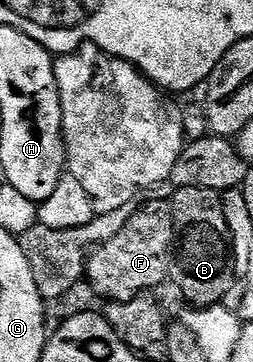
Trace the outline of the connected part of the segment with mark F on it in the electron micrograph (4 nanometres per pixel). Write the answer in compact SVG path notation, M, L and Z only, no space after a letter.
M146 199L135 214L135 218L131 218L131 222L127 222L127 226L123 226L123 230L119 230L119 234L115 234L115 238L111 238L111 242L101 244L100 247L93 249L89 262L85 266L87 284L89 280L90 286L102 296L102 301L105 302L130 300L144 292L157 290L161 283L166 283L169 275L174 239L175 225L172 203L169 200Z

